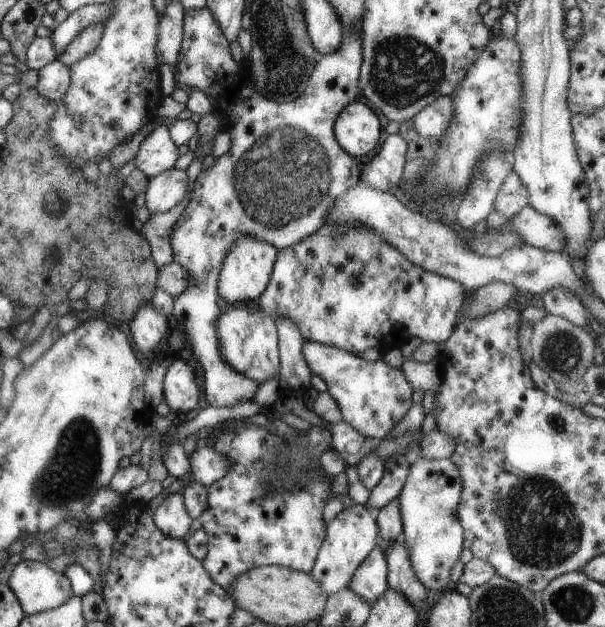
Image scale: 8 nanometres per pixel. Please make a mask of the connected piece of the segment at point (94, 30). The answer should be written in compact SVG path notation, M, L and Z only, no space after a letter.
M92 23L66 46L57 59L68 67L74 65L97 48L103 31L104 26L101 23Z

